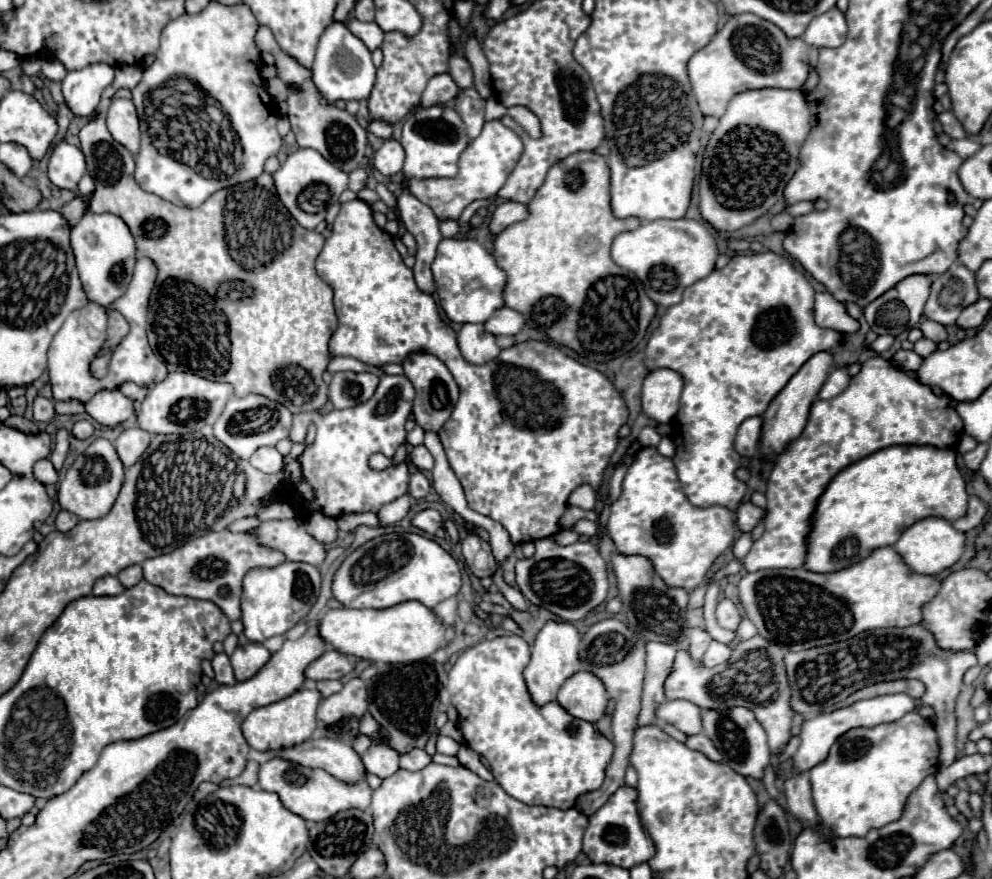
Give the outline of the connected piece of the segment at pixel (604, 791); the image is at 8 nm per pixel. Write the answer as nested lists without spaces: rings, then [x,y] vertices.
[[[609,618],[609,620],[593,624],[587,630],[587,634],[581,638],[579,656],[581,656],[583,670],[593,672],[605,684],[609,698],[613,698],[617,702],[617,712],[613,712],[615,754],[613,754],[611,764],[607,766],[605,782],[599,790],[583,794],[575,804],[575,808],[581,814],[593,816],[593,812],[597,812],[603,804],[607,804],[609,796],[613,796],[613,792],[617,792],[617,788],[621,788],[625,784],[623,778],[625,778],[629,754],[631,754],[631,748],[633,748],[633,732],[637,728],[637,716],[639,716],[639,710],[641,710],[641,688],[643,688],[643,678],[645,678],[645,640],[641,640],[623,622]]]

